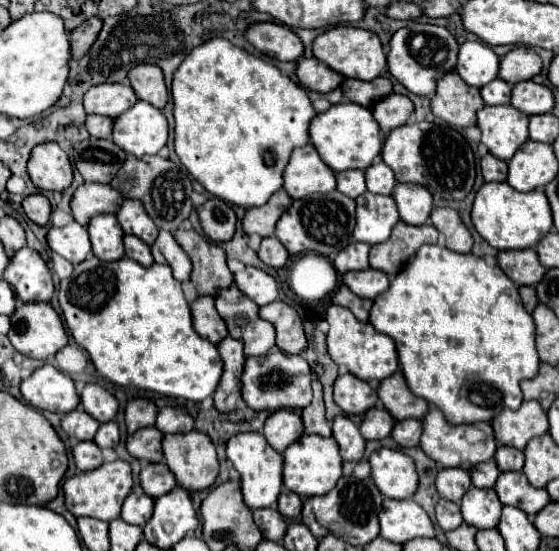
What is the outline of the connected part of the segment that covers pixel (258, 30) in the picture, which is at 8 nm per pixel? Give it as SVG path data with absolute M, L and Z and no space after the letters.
M276 22L250 24L246 30L246 40L258 52L280 62L296 62L304 54L302 40L290 28Z

